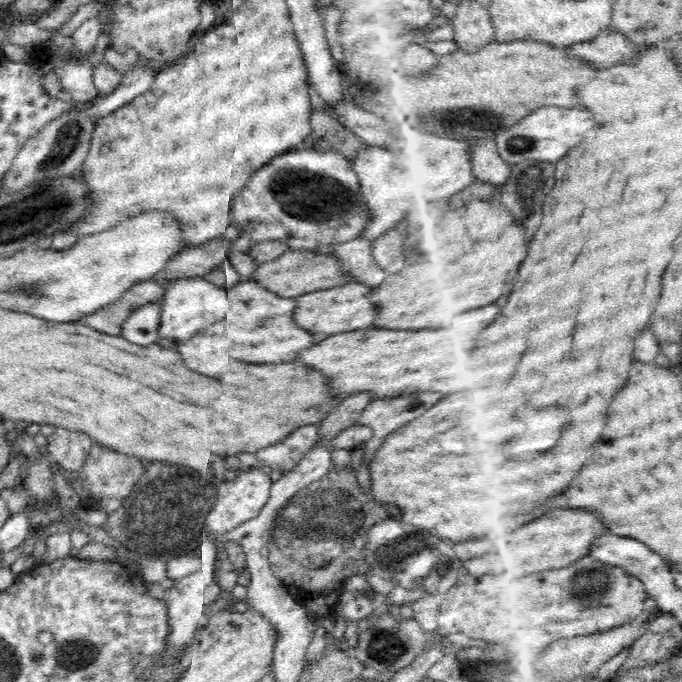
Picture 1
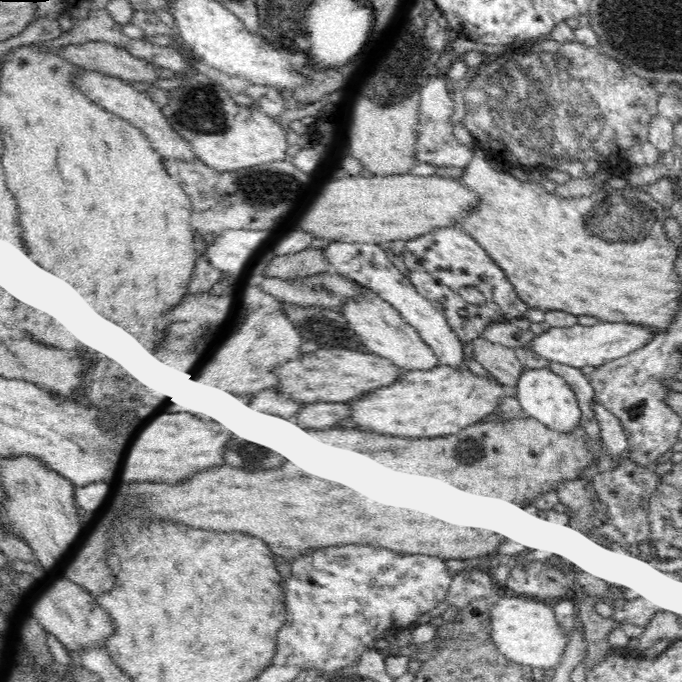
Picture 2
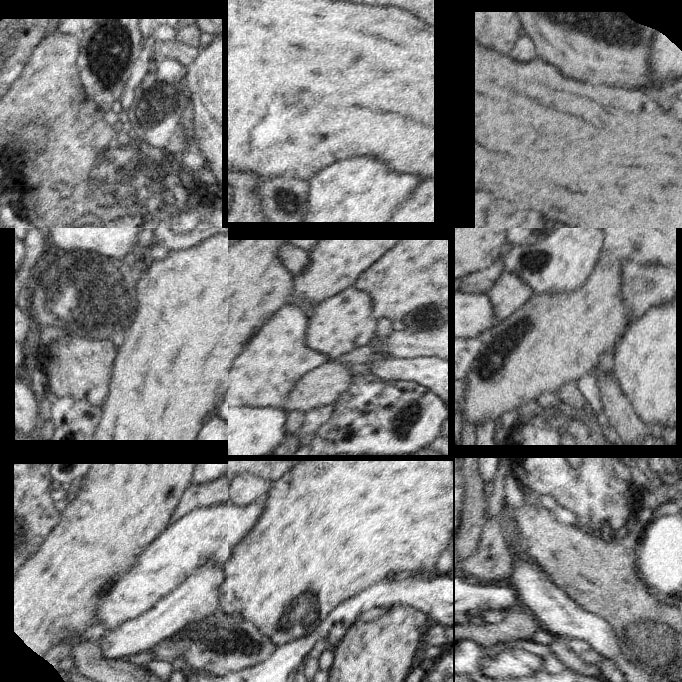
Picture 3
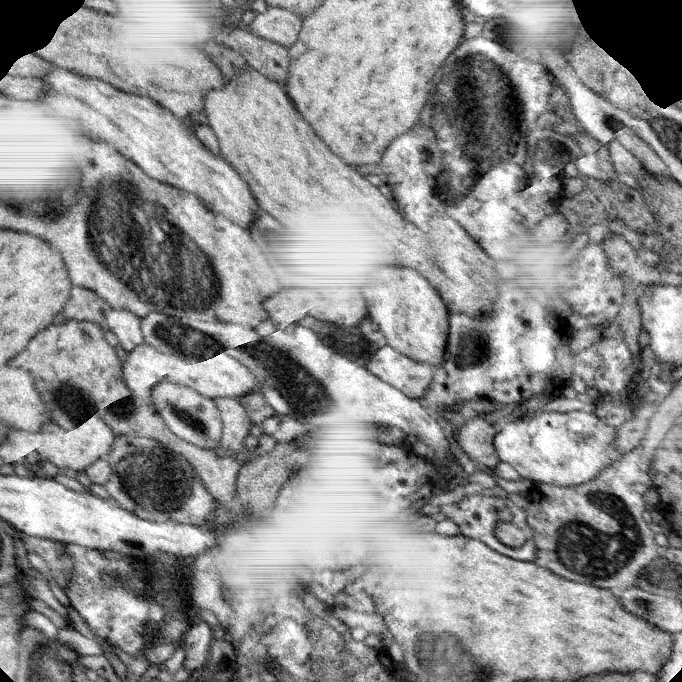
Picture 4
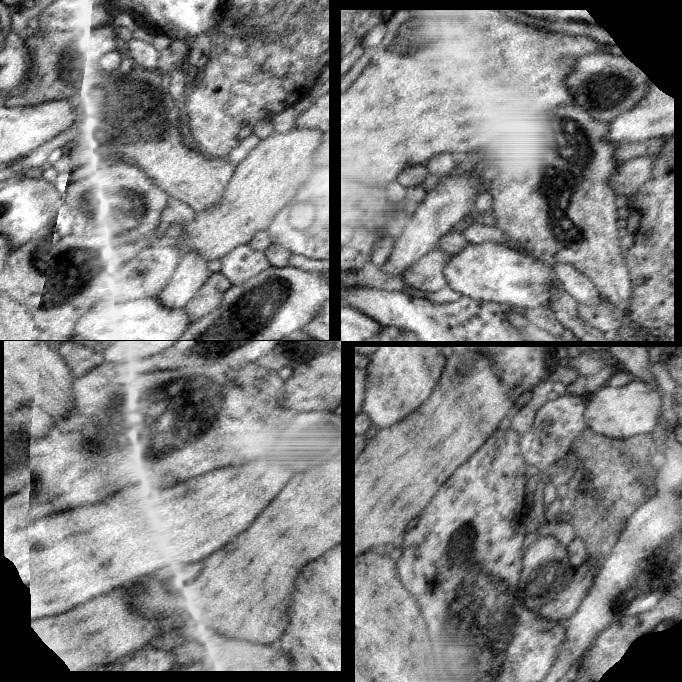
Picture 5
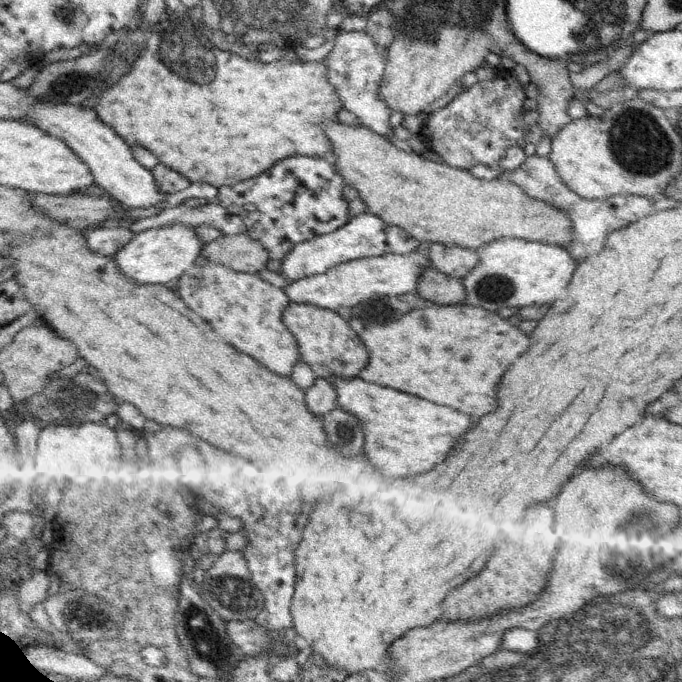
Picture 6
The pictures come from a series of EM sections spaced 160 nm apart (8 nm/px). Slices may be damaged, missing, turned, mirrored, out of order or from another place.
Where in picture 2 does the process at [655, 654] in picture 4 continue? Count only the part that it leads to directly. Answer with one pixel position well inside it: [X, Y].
[605, 262]

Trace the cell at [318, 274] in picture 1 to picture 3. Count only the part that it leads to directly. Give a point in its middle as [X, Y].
[321, 387]

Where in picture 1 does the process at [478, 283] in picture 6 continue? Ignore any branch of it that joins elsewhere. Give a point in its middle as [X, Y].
[548, 135]

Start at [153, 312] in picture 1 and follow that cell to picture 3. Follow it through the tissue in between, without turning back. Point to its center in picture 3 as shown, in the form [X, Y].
[214, 435]

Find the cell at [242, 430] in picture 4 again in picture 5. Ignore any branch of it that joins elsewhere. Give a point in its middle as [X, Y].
[190, 276]

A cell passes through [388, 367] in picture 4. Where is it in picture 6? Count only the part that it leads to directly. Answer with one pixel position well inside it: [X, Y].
[346, 285]

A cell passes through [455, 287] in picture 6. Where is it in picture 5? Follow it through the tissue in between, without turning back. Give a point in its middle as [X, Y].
[209, 297]

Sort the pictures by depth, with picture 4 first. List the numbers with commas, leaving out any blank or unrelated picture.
4, 5, 2, 6, 3, 1

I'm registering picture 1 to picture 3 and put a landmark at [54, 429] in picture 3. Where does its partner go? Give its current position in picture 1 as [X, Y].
[54, 465]

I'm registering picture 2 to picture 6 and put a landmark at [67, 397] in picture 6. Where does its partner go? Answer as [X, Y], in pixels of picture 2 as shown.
[536, 578]

